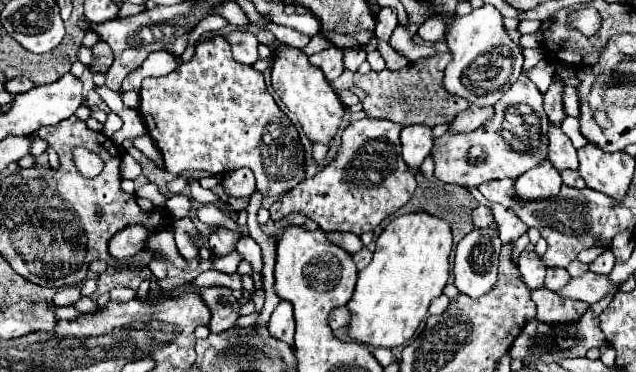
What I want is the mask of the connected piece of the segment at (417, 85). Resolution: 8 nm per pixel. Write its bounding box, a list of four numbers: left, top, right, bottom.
[354,53,470,125]

